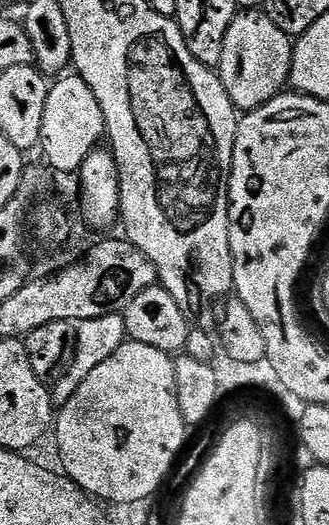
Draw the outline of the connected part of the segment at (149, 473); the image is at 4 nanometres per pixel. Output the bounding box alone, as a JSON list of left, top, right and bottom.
[52,342,188,506]

